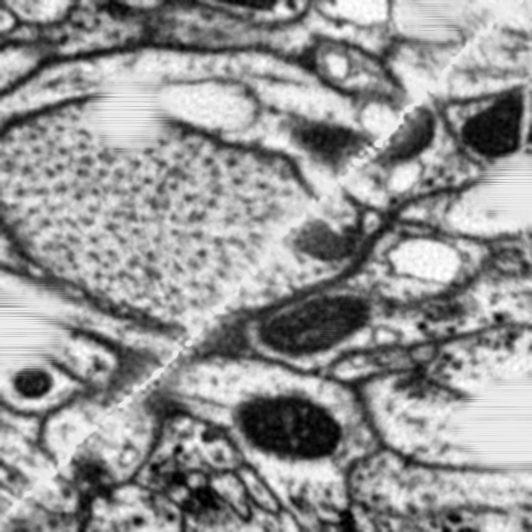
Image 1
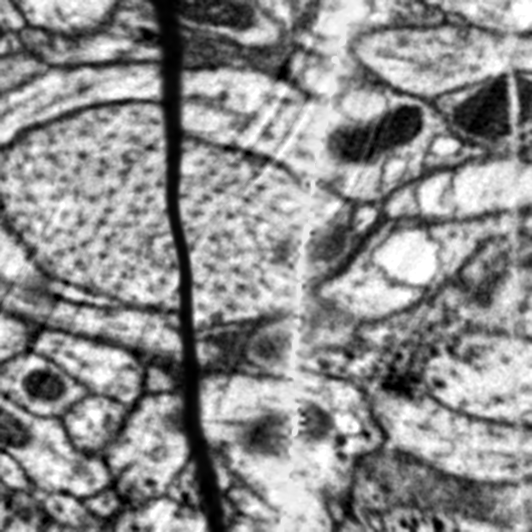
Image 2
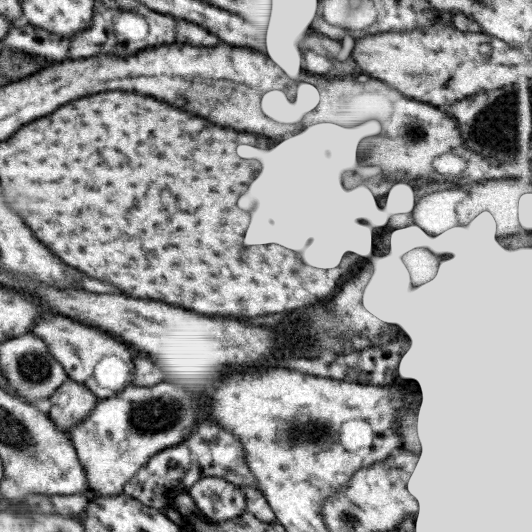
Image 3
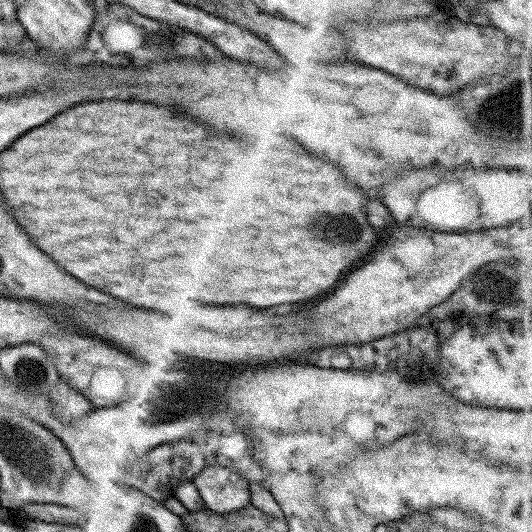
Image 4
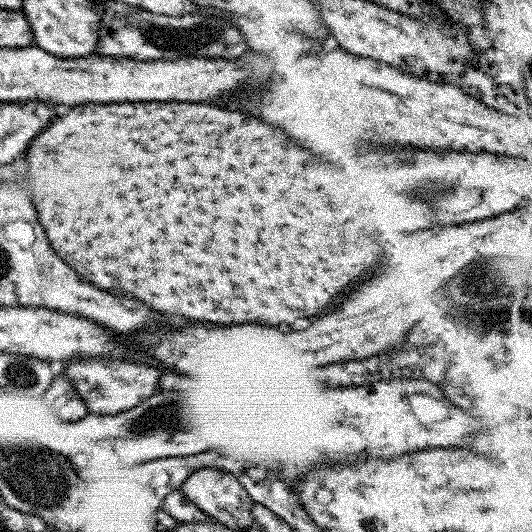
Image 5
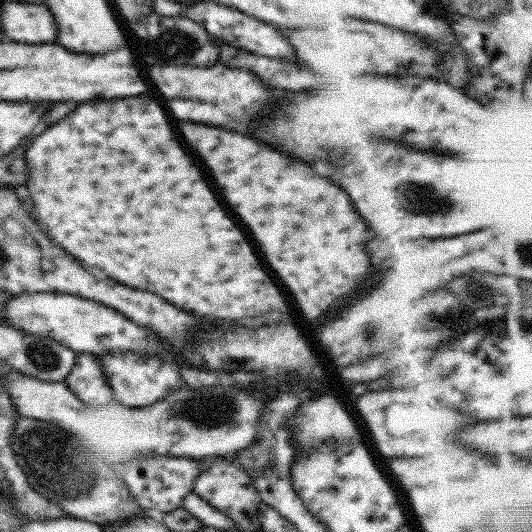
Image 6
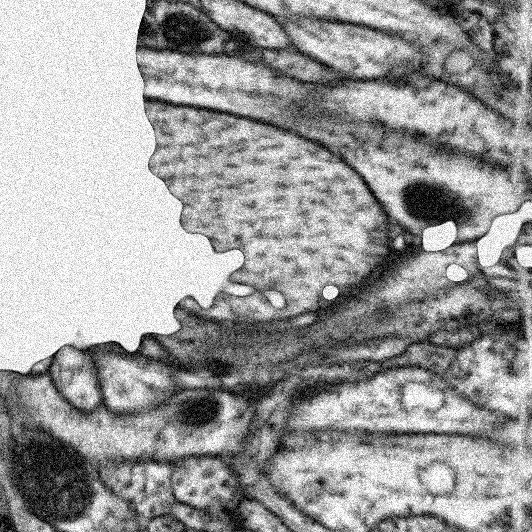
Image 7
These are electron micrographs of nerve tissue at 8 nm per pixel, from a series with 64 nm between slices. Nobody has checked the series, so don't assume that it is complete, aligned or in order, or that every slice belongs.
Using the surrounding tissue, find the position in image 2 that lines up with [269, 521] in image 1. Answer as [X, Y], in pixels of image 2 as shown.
[265, 530]

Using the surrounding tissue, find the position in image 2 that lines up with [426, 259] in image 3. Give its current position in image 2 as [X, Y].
[417, 249]

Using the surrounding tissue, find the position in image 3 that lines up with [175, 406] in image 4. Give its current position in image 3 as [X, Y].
[172, 415]

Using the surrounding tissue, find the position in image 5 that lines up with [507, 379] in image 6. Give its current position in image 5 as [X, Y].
[513, 376]

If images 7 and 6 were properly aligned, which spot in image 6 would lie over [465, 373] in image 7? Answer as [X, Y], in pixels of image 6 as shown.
[444, 376]

